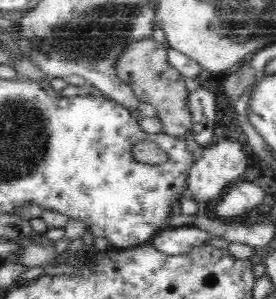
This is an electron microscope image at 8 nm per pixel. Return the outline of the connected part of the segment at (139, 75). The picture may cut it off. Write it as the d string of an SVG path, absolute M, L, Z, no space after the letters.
M154 40L134 44L118 62L119 78L130 86L138 100L149 102L157 109L157 117L162 122L162 132L172 136L185 136L191 125L190 115L185 103L187 89L185 79L172 71L167 61L167 51L164 44Z

